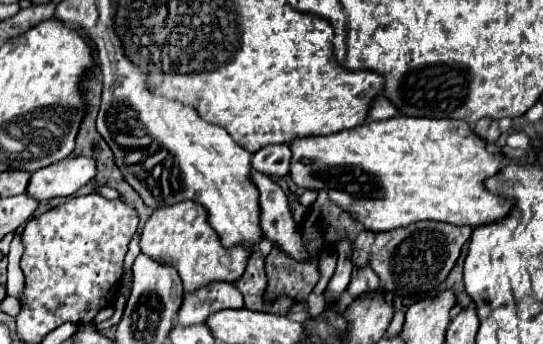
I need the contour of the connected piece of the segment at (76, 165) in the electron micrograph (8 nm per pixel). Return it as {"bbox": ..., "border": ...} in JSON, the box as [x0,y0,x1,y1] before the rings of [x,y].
{"bbox":[27,158,95,202],"border":[[[71,158],[61,160],[45,170],[37,170],[31,174],[27,194],[39,202],[49,200],[53,196],[69,196],[85,186],[95,176],[95,160],[93,158]]]}

